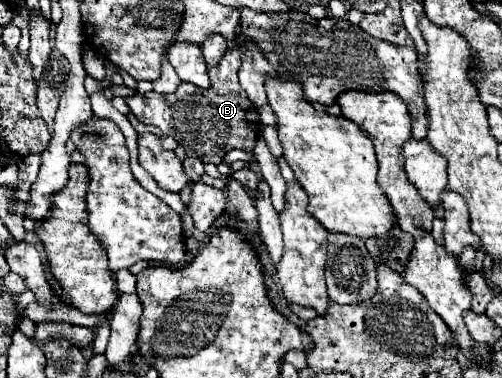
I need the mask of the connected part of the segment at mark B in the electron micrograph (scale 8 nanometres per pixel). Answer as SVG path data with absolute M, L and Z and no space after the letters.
M236 45L232 49L226 49L220 63L208 69L211 82L208 89L200 89L192 83L182 81L178 89L170 95L162 97L156 91L152 91L148 93L148 97L144 97L136 93L132 97L124 97L124 101L140 123L154 125L164 135L174 137L184 147L188 157L196 157L204 163L218 165L222 163L224 155L232 149L242 149L252 155L262 125L258 119L258 111L254 109L252 101L246 97L246 91L238 81L238 69L242 65L244 55L244 47Z

